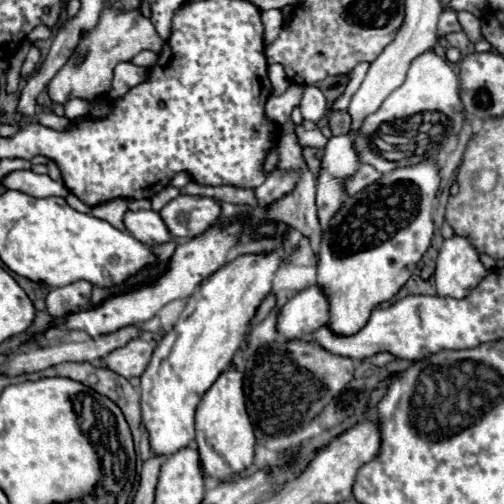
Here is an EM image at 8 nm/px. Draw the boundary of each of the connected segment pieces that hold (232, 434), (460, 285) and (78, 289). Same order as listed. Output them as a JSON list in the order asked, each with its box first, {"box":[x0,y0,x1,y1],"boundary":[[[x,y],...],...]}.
[{"box":[196,364,254,480],"boundary":[[[230,364],[218,380],[208,388],[208,392],[200,400],[200,408],[196,408],[196,442],[202,460],[202,468],[218,476],[220,480],[228,476],[236,476],[252,464],[254,458],[254,430],[244,406],[244,390],[242,390],[242,372]]]},{"box":[436,236,488,298],"boundary":[[[460,236],[444,242],[436,260],[436,294],[446,298],[466,298],[484,278],[488,270],[478,260],[478,250]]]},{"box":[46,280,92,318],"boundary":[[[86,280],[72,282],[62,288],[52,288],[46,296],[46,310],[52,318],[66,318],[90,304],[92,284]]]}]

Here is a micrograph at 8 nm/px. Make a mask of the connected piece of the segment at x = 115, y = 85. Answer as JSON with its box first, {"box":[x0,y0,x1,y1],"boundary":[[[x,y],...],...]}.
{"box":[107,62,148,99],"boundary":[[[120,62],[113,72],[111,88],[107,95],[108,99],[118,98],[118,96],[126,94],[132,86],[140,84],[146,78],[146,72],[148,72],[146,68],[138,68],[134,64]]]}

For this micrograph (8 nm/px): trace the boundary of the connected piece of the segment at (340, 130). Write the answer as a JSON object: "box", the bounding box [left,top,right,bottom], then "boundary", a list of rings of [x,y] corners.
{"box":[328,110,352,136],"boundary":[[[336,110],[336,112],[330,114],[328,128],[330,128],[332,136],[348,134],[350,132],[350,124],[352,124],[352,118],[348,116],[348,110]]]}

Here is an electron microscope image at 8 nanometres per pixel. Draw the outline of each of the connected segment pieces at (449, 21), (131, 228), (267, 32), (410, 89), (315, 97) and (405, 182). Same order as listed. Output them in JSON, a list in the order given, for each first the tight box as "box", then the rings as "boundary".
[{"box":[438,10,462,38],"boundary":[[[444,10],[442,16],[440,16],[440,20],[438,20],[438,38],[444,38],[444,36],[452,32],[460,32],[461,30],[462,26],[456,20],[456,12]]]},{"box":[122,210,170,246],"boundary":[[[126,210],[122,218],[126,230],[140,242],[148,246],[164,244],[170,240],[170,232],[166,224],[160,220],[160,214],[154,210]]]},{"box":[262,10,284,42],"boundary":[[[278,10],[278,18],[262,18],[264,24],[264,38],[266,42],[274,42],[274,38],[278,36],[282,24],[284,24],[284,14],[282,10]]]},{"box":[354,50,464,166],"boundary":[[[428,50],[428,52],[422,52],[420,56],[416,56],[412,60],[410,70],[406,74],[406,80],[382,102],[382,106],[372,116],[364,118],[362,128],[354,134],[354,148],[356,148],[358,160],[362,164],[370,164],[370,166],[372,164],[384,164],[384,158],[380,158],[374,150],[370,150],[368,136],[372,136],[372,132],[376,132],[376,128],[382,122],[392,122],[396,118],[408,118],[408,116],[418,114],[418,112],[432,112],[432,106],[434,106],[434,112],[440,112],[450,120],[450,132],[460,130],[462,120],[464,120],[464,108],[462,108],[460,94],[458,94],[456,74],[450,70],[450,66],[446,64],[444,58],[440,58],[434,50]]]},{"box":[300,86,326,124],"boundary":[[[306,86],[302,102],[300,102],[300,112],[304,120],[310,120],[318,124],[324,118],[326,112],[326,98],[316,86]]]},{"box":[316,158,440,336],"boundary":[[[426,158],[414,166],[396,168],[386,172],[376,184],[370,184],[352,198],[346,198],[336,216],[330,220],[328,232],[324,232],[322,242],[316,252],[316,284],[322,288],[328,300],[328,328],[336,336],[352,336],[364,328],[372,310],[388,302],[412,276],[418,260],[430,246],[434,234],[434,222],[430,216],[432,202],[440,186],[438,158]]]}]

